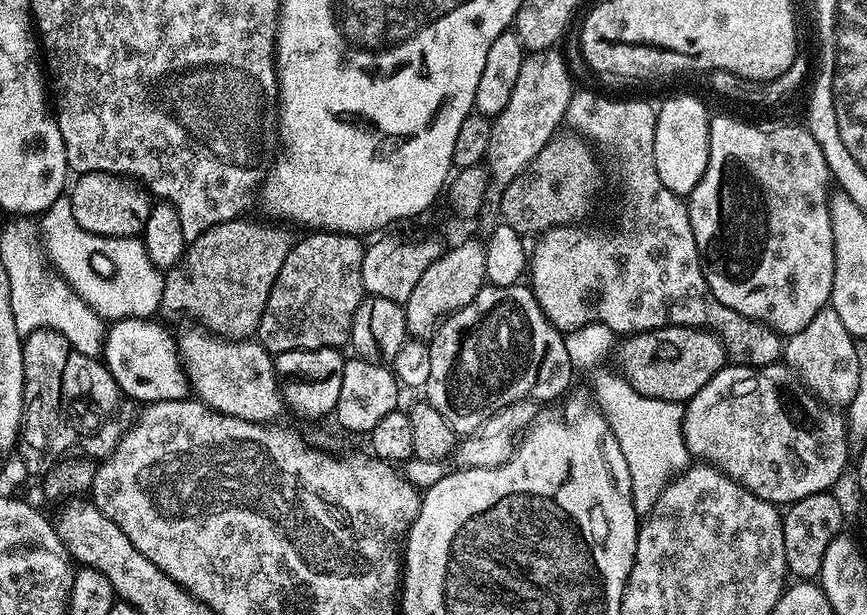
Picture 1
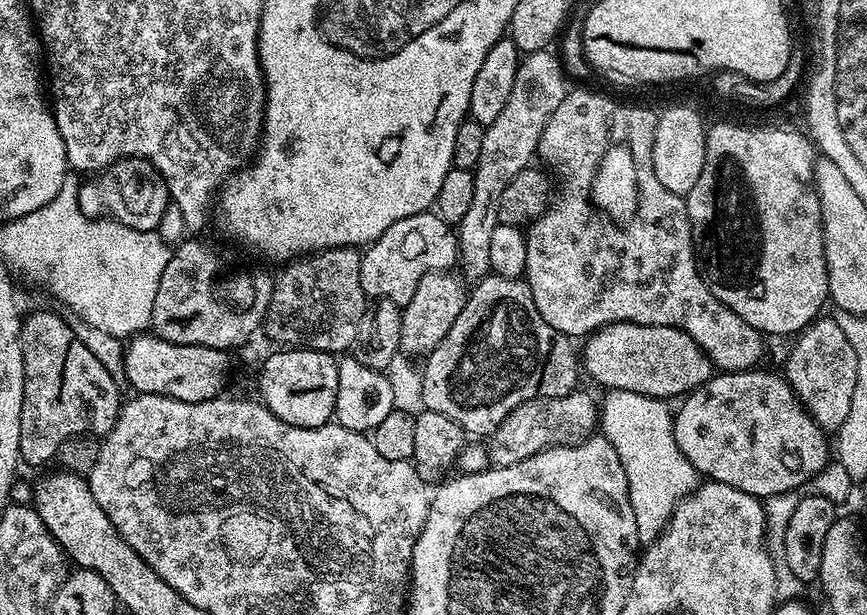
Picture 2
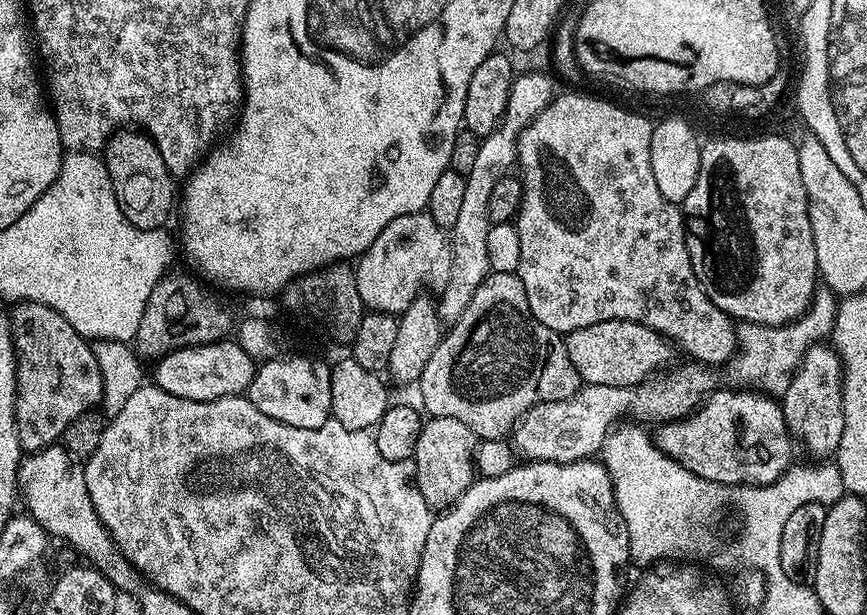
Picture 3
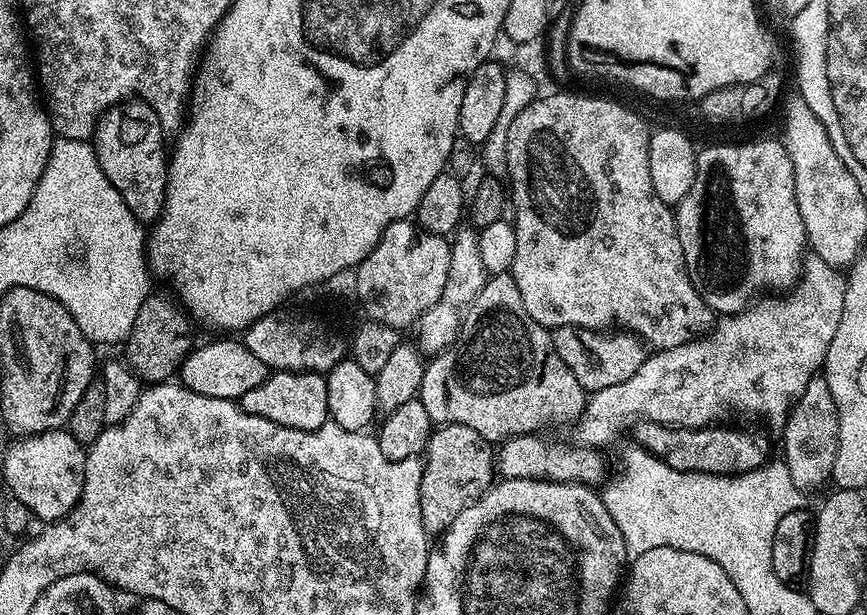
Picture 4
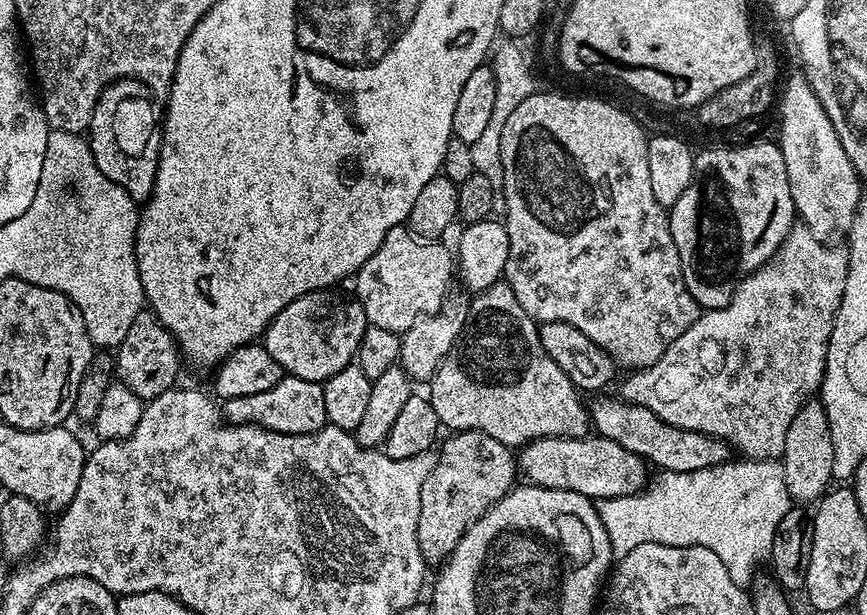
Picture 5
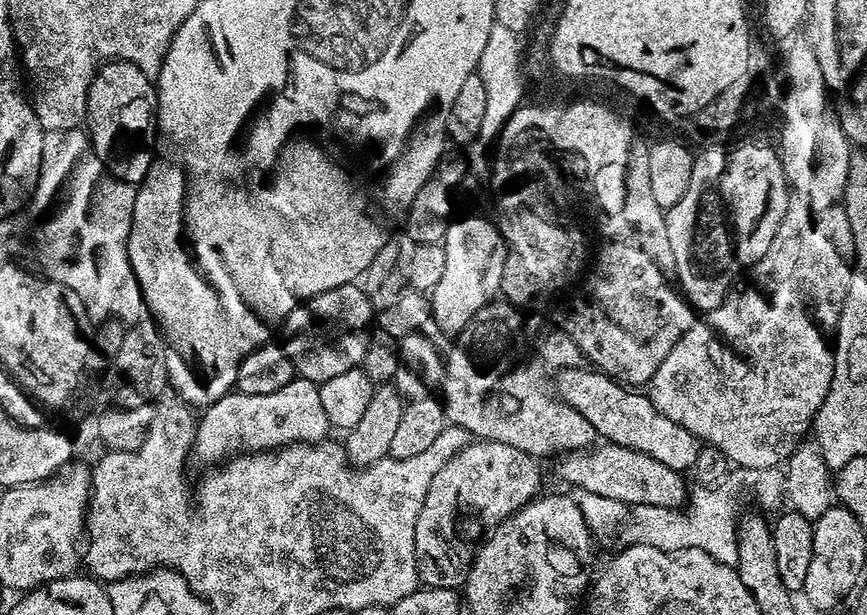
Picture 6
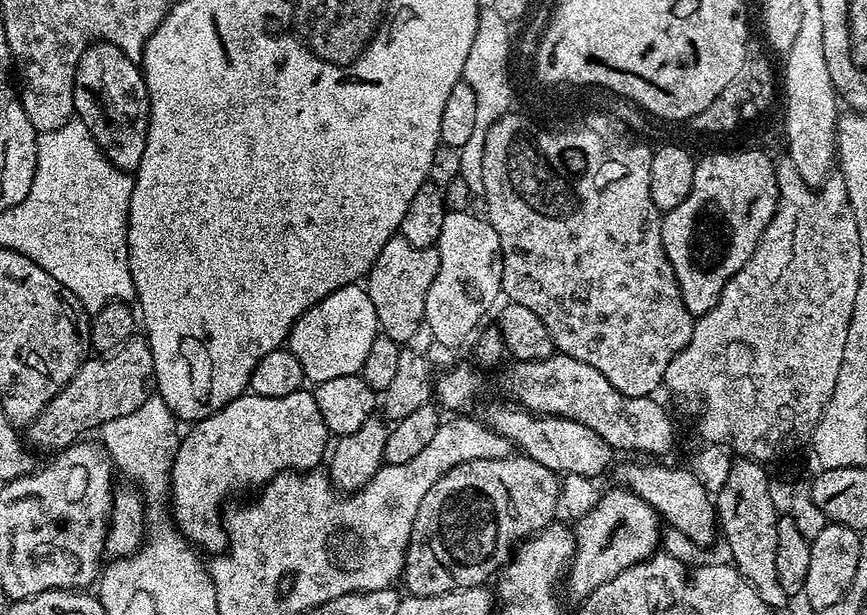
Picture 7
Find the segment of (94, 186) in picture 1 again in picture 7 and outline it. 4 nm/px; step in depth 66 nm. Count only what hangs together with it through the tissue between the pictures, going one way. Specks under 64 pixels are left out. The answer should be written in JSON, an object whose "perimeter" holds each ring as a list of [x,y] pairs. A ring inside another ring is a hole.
{"perimeter":[[[93,42],[82,54],[76,67],[76,89],[74,90],[75,115],[90,130],[94,142],[104,151],[104,157],[126,173],[135,173],[146,150],[148,133],[148,91],[141,65],[121,50],[116,42]]]}

